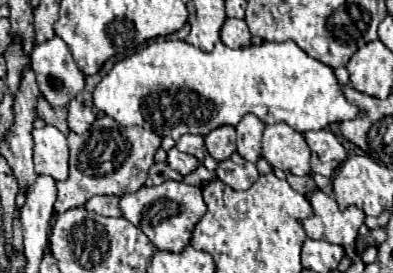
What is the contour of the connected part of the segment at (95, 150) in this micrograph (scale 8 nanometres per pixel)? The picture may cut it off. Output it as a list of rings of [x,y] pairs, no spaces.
[[[98,117],[92,127],[82,133],[68,133],[70,147],[70,177],[58,181],[58,199],[54,205],[56,213],[64,213],[72,207],[82,207],[86,199],[94,195],[126,195],[138,191],[146,177],[148,169],[154,165],[154,155],[160,149],[162,137],[146,131],[144,127],[124,127],[112,117]]]

